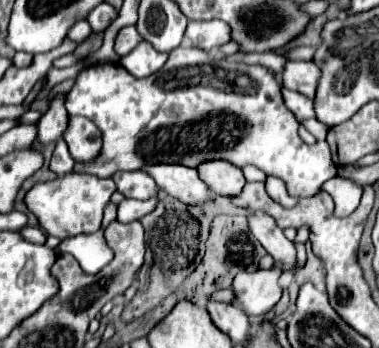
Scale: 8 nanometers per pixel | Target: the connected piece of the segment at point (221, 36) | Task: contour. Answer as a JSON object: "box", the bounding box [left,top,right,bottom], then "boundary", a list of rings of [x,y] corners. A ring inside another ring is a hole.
{"box":[186,20,230,50],"boundary":[[[222,20],[208,22],[190,22],[186,28],[186,40],[202,50],[216,50],[222,44],[230,42],[230,26]]]}

